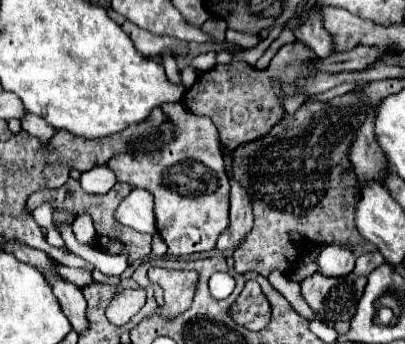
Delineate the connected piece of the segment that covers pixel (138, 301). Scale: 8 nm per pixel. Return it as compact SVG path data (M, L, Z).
M142 288L136 290L122 290L112 298L112 302L108 304L106 316L112 324L116 326L124 326L146 302L146 294Z

